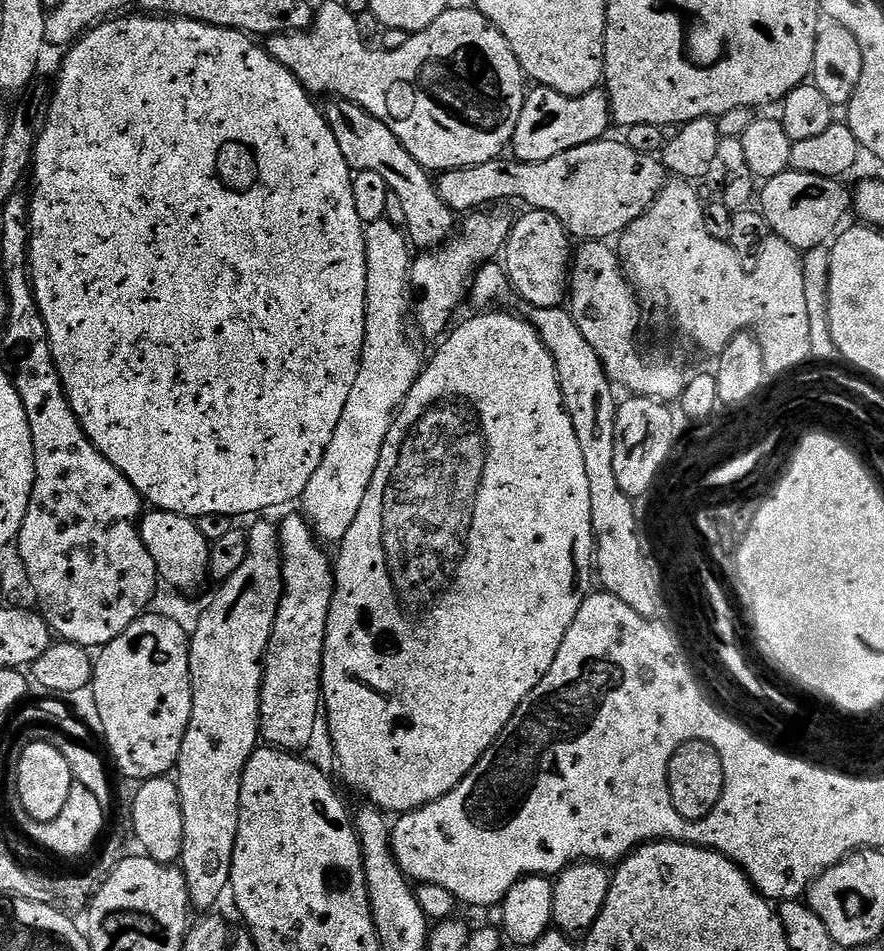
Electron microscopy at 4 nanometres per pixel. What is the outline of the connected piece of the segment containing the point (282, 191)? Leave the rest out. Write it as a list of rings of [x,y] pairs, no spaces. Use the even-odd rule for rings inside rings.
[[[120,14],[115,18],[100,21],[89,28],[71,48],[63,53],[64,65],[60,68],[60,77],[56,80],[56,93],[50,96],[46,108],[44,129],[36,143],[36,152],[32,155],[30,169],[30,203],[28,205],[28,266],[32,278],[32,289],[40,307],[42,318],[46,322],[46,330],[50,338],[50,350],[54,354],[54,362],[58,374],[64,383],[74,414],[82,426],[84,433],[94,442],[96,449],[108,459],[114,467],[122,470],[126,478],[141,494],[149,505],[161,512],[177,512],[183,516],[199,518],[206,514],[226,514],[233,518],[264,514],[267,508],[280,508],[291,500],[299,501],[306,490],[306,482],[314,478],[314,470],[322,462],[322,454],[326,454],[326,446],[330,446],[330,438],[334,438],[334,430],[338,430],[338,422],[342,418],[342,410],[346,410],[346,402],[350,399],[350,390],[354,390],[354,382],[358,379],[360,359],[364,349],[366,334],[366,278],[368,263],[366,262],[366,227],[358,218],[358,210],[354,206],[353,171],[346,158],[342,158],[342,149],[338,146],[338,138],[334,138],[334,130],[330,130],[328,117],[315,104],[307,88],[300,79],[282,62],[278,62],[269,54],[263,43],[257,42],[249,33],[239,28],[223,28],[213,24],[203,24],[197,20],[181,20],[174,16],[157,16],[155,14]]]

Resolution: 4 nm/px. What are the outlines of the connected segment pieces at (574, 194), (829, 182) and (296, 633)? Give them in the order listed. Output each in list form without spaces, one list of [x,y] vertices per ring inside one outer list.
[[[605,138],[602,140],[595,140],[586,146],[574,146],[574,150],[566,150],[562,154],[554,154],[554,158],[546,158],[546,162],[522,162],[515,158],[501,158],[499,160],[491,160],[490,162],[482,162],[478,166],[466,166],[465,168],[454,168],[451,172],[441,172],[435,177],[436,189],[438,194],[446,206],[450,206],[450,210],[457,214],[471,214],[477,210],[487,209],[489,206],[499,205],[500,200],[521,200],[524,206],[529,209],[536,209],[538,211],[549,211],[562,222],[562,226],[568,232],[570,237],[577,241],[583,242],[588,240],[611,241],[613,238],[619,237],[624,229],[629,228],[634,221],[639,218],[646,209],[654,202],[654,198],[658,198],[658,194],[664,189],[666,183],[666,169],[656,156],[650,154],[638,154],[638,150],[634,150],[623,139],[612,140],[613,138]]]
[[[789,170],[763,183],[758,196],[760,210],[769,229],[801,252],[823,247],[835,235],[836,226],[852,202],[849,189],[847,192],[841,184],[839,179]]]
[[[303,515],[288,516],[279,521],[280,557],[282,558],[282,578],[284,593],[280,599],[280,609],[270,634],[268,649],[264,655],[264,677],[260,691],[260,735],[273,748],[299,753],[316,736],[316,719],[322,716],[322,689],[320,675],[324,669],[324,639],[328,615],[332,605],[332,595],[336,589],[334,564],[327,556],[325,545],[321,543],[311,524]]]

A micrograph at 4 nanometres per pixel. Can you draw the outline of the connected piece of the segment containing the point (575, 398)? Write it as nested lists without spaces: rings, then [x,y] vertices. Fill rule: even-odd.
[[[567,307],[552,309],[532,308],[530,323],[544,339],[544,345],[554,358],[558,370],[558,382],[562,390],[564,408],[574,422],[574,434],[578,434],[578,446],[582,446],[582,458],[586,462],[586,478],[590,478],[590,514],[594,537],[594,568],[603,591],[613,592],[628,606],[634,606],[643,616],[656,611],[656,603],[662,600],[656,592],[652,573],[648,573],[641,553],[645,541],[640,540],[642,524],[634,518],[633,497],[622,494],[618,478],[614,475],[614,438],[616,437],[616,409],[618,396],[612,393],[614,384],[608,379],[594,347],[587,342]]]

